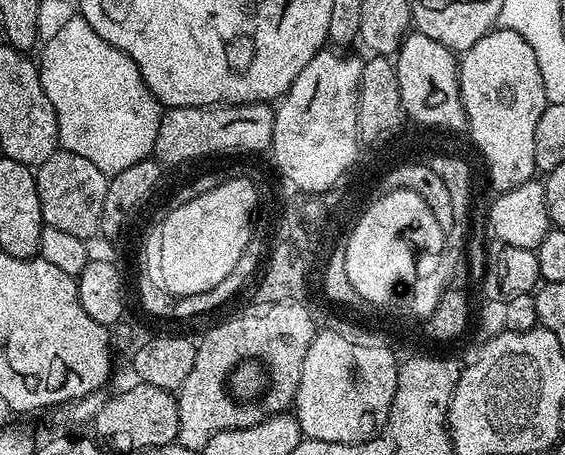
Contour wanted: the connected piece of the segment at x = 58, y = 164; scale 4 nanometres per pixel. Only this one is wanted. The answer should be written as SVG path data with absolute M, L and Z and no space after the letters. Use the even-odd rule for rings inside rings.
M56 150L52 156L34 169L37 182L37 198L41 198L41 214L46 227L53 230L65 230L85 241L91 236L100 235L103 226L103 207L107 193L108 176L89 158L81 158L81 154L73 154Z

